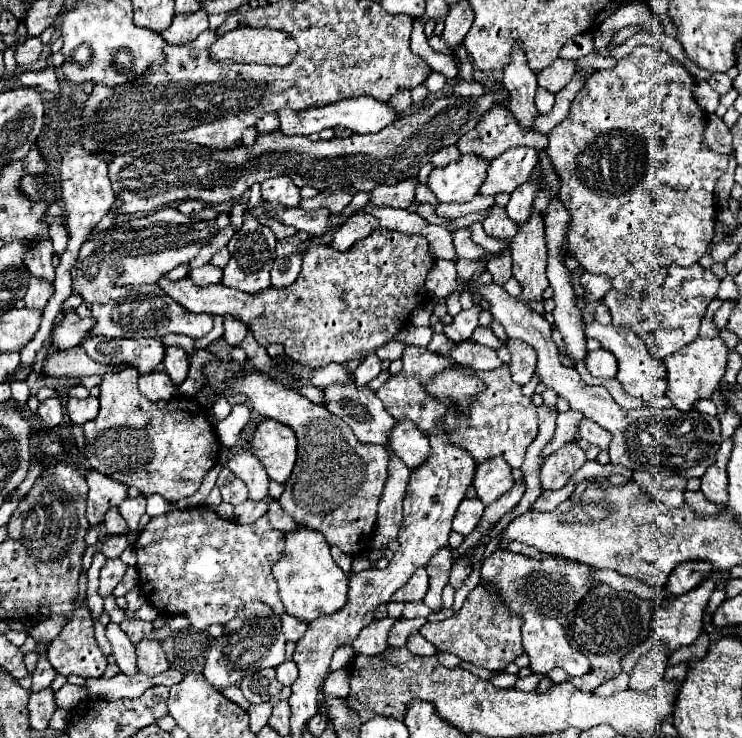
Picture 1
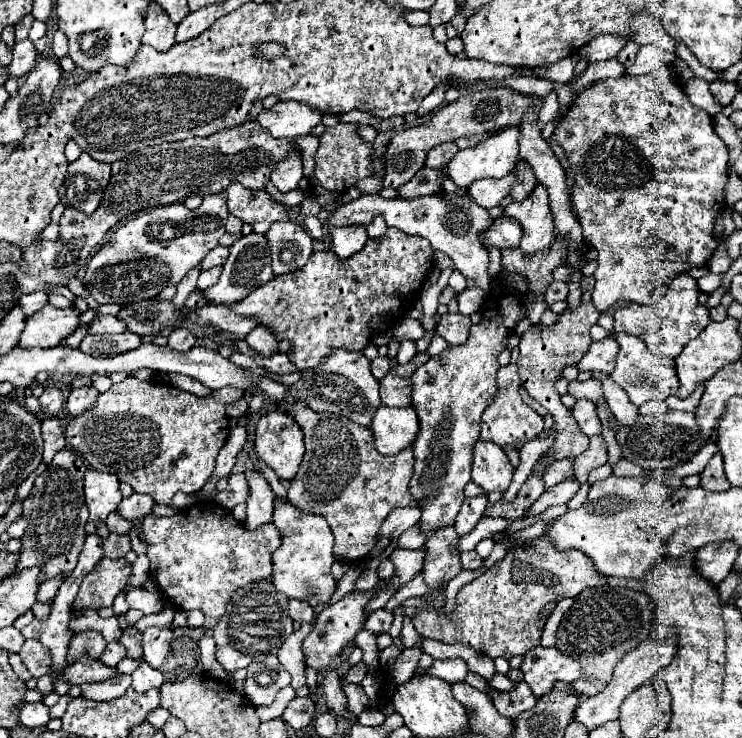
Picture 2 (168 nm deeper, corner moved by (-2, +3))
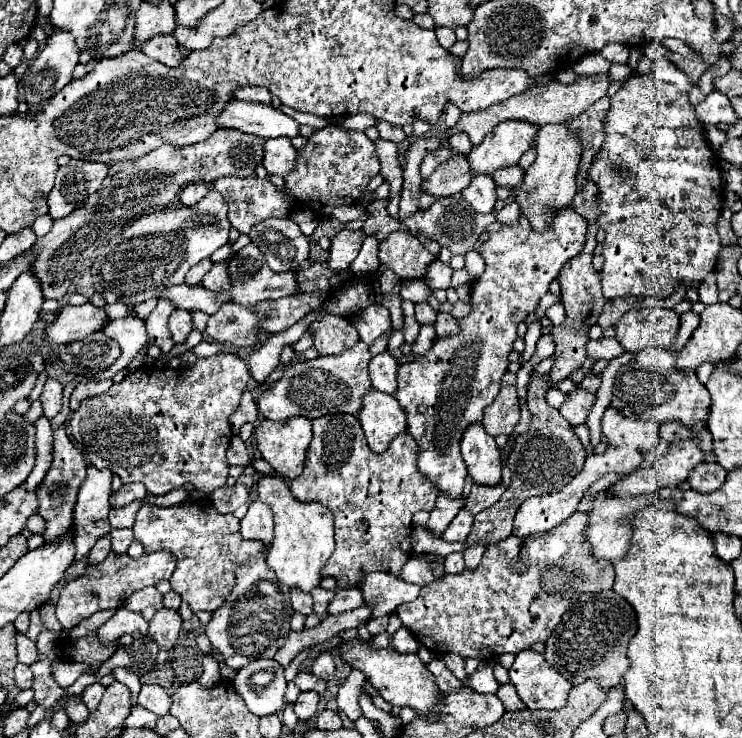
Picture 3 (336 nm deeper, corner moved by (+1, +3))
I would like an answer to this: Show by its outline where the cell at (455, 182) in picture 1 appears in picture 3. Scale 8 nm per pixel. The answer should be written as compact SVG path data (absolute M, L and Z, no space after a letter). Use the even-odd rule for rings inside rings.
M503 122L495 126L479 146L473 146L473 150L467 156L469 170L473 176L477 174L493 174L495 170L503 166L515 166L519 164L519 158L523 152L529 150L531 142L535 140L539 128L527 122Z

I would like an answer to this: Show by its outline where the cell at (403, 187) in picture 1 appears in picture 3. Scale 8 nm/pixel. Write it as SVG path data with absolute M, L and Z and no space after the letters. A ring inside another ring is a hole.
M451 156L451 160L439 164L435 172L423 180L421 190L429 196L441 198L441 196L453 196L457 192L463 192L467 188L467 182L471 182L471 172L467 172L467 160L465 156Z

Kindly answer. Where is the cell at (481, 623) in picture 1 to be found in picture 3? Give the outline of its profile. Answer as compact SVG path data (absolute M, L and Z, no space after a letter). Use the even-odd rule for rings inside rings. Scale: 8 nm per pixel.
M575 512L551 532L541 532L535 536L509 536L499 544L489 544L481 564L475 570L463 570L459 574L445 574L421 588L417 600L407 602L397 608L397 616L405 628L435 656L455 652L463 658L493 660L505 652L517 654L529 648L533 642L545 642L553 628L559 624L563 612L571 608L575 596L581 592L601 592L609 590L615 580L615 570L611 564L595 560L591 556L591 546L583 538L583 528L587 524L585 512Z

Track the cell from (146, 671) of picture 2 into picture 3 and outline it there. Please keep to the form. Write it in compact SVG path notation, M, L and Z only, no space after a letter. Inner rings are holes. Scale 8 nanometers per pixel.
M141 684L137 702L139 702L139 706L155 712L157 716L169 714L169 706L171 706L167 690L159 684Z

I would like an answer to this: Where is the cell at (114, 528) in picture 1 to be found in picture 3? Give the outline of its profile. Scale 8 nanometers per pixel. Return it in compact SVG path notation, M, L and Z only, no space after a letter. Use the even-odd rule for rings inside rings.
M135 500L135 504L129 504L127 508L113 508L109 512L109 524L113 528L133 528L133 520L141 504L143 504L141 500Z

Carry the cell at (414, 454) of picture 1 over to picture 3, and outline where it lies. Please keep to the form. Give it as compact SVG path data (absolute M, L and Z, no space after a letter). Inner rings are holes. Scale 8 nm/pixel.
M375 388L363 398L363 410L357 418L373 452L385 452L391 440L407 428L407 412L393 396L375 392Z

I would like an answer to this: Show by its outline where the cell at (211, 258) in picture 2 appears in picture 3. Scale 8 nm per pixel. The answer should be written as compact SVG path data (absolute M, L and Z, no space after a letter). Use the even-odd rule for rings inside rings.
M207 258L207 260L201 260L199 264L195 264L189 272L187 272L187 276L185 276L185 282L187 284L191 284L191 286L195 286L195 284L201 284L201 278L209 272L209 268L213 266L213 262L211 262L211 258Z

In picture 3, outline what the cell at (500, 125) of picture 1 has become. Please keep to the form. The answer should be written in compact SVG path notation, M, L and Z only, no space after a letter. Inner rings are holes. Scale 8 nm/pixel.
M457 132L455 136L451 136L449 144L451 144L451 148L453 148L455 152L459 152L459 154L467 154L467 152L473 148L473 144L471 144L469 136L467 136L467 134L463 134L463 132Z

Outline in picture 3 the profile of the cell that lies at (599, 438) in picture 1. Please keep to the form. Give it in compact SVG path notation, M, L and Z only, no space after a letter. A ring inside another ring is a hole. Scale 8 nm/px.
M581 386L575 388L575 392L569 392L567 394L567 400L563 404L563 408L559 408L559 412L563 414L563 418L575 428L579 424L585 424L589 412L591 412L591 406L595 402L595 394L591 392L585 392Z

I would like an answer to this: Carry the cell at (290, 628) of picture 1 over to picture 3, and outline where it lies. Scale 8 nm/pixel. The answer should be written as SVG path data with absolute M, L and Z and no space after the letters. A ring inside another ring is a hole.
M297 588L291 590L291 606L293 606L293 612L299 612L303 616L311 614L313 612L313 600L309 594L305 592L299 592Z

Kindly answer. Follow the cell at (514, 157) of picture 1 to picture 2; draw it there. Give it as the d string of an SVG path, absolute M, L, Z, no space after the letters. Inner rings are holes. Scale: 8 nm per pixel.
M510 172L508 176L504 176L500 180L478 180L468 188L468 192L470 192L470 198L478 206L490 210L490 208L498 206L508 196L510 186L514 182L516 182L516 176L514 176L514 172Z

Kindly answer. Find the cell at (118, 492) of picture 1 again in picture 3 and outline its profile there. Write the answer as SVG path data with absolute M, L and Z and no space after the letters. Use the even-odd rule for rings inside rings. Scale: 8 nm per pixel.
M95 466L87 468L87 478L81 484L73 514L73 528L77 532L75 562L91 550L91 544L95 544L97 538L111 530L107 522L107 512L111 510L109 496L113 494L111 476L113 474L107 470L97 470Z

